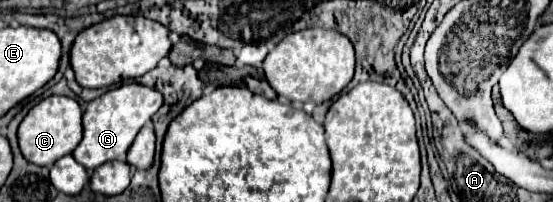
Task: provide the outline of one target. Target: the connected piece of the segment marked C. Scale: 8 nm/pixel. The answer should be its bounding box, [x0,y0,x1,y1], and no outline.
[18,96,82,166]

